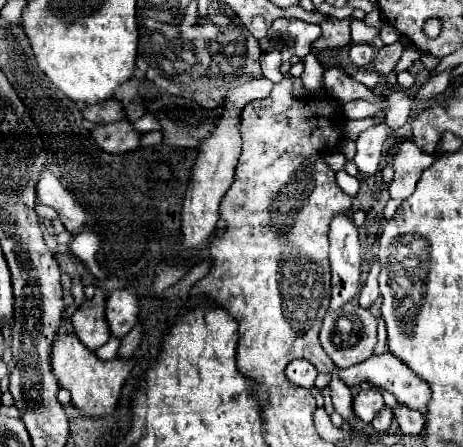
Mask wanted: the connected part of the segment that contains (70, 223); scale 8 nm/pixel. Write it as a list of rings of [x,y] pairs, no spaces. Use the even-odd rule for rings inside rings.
[[[44,170],[38,180],[38,200],[54,208],[64,228],[72,234],[86,224],[84,208],[70,196],[70,192],[60,184],[60,180],[48,170]]]

